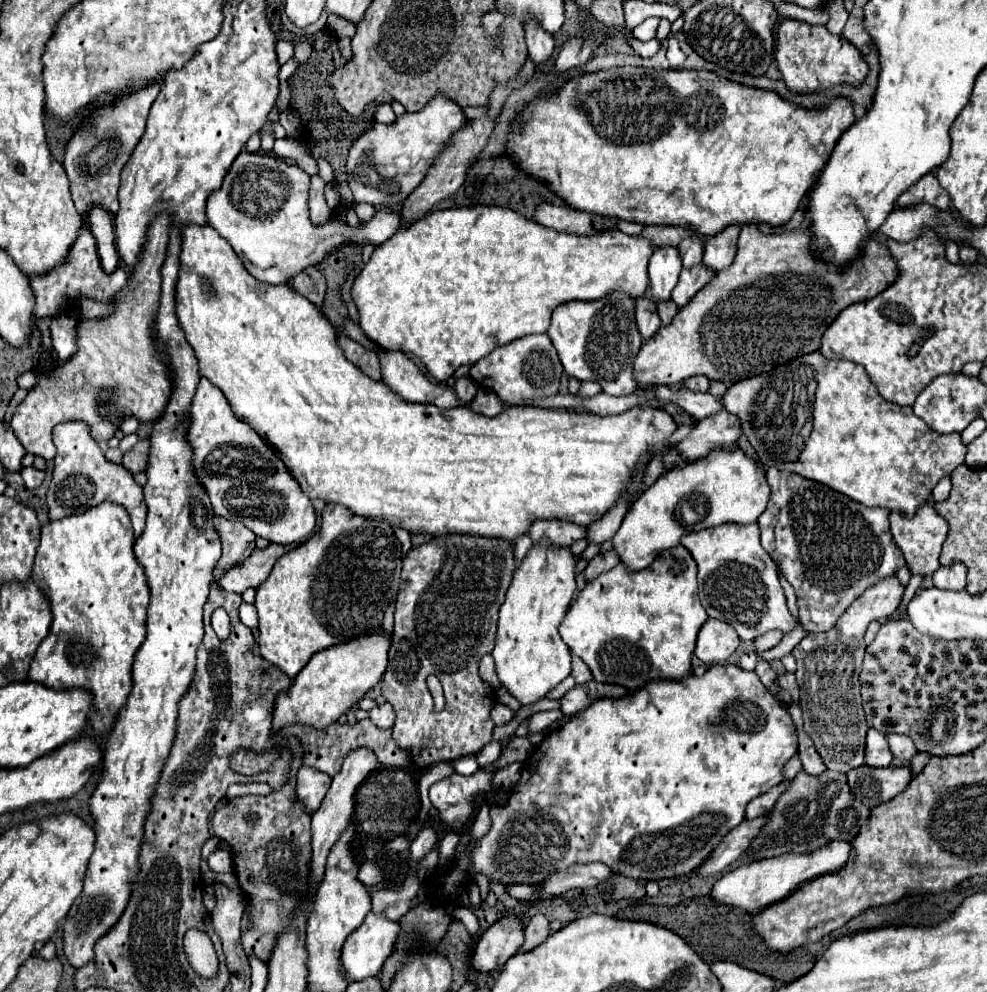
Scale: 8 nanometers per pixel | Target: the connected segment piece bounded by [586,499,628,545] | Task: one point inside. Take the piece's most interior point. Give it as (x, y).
(604, 529)

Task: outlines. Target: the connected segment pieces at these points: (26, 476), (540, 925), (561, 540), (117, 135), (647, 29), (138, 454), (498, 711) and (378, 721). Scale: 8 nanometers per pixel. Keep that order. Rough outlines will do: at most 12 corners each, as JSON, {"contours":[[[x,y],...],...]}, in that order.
{"contours":[[[36,467],[20,471],[28,489],[40,487],[44,471]],[[542,913],[526,925],[522,951],[536,949],[550,935],[550,923]],[[540,519],[530,527],[532,543],[548,539],[570,547],[586,529],[572,523]],[[160,85],[76,131],[64,169],[78,213],[119,210],[120,171]],[[648,17],[632,31],[636,39],[656,37],[658,17]],[[148,441],[124,453],[122,465],[130,473],[146,469]],[[496,703],[492,707],[492,721],[504,725],[512,719],[512,711]],[[390,703],[368,711],[370,721],[382,729],[394,725]]]}

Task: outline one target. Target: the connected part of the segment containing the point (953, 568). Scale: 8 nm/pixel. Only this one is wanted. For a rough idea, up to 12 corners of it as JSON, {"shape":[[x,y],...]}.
{"shape":[[964,563],[940,567],[932,575],[934,587],[962,591]]}

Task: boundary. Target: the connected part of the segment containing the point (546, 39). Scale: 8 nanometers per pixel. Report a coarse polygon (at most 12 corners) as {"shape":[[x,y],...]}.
{"shape":[[536,21],[524,23],[528,57],[544,65],[554,53],[554,37]]}

